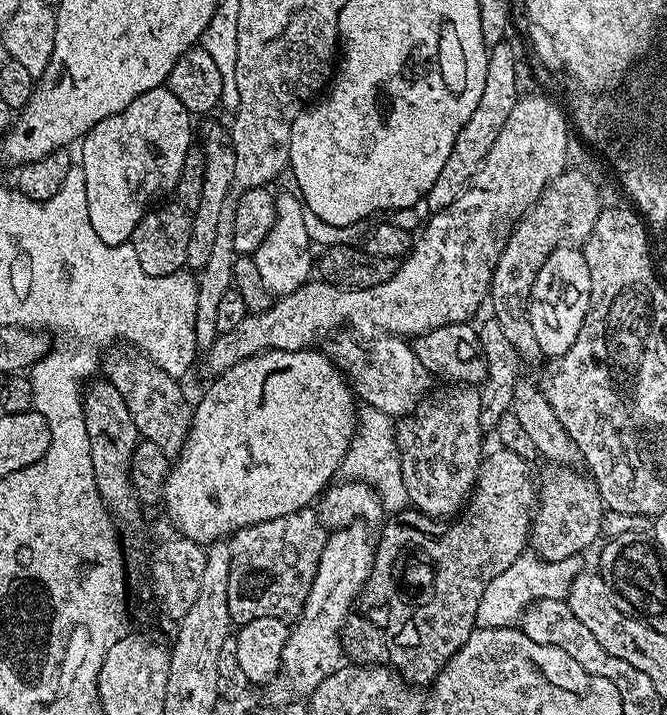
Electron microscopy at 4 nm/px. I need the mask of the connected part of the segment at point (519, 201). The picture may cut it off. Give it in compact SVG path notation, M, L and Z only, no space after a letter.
M521 95L514 110L510 110L510 118L506 118L506 126L500 132L500 137L472 177L471 185L450 206L427 217L426 223L419 229L420 237L417 240L415 237L410 251L399 261L397 270L390 279L378 286L366 288L342 288L323 278L309 279L307 284L303 284L289 296L273 299L272 305L264 312L254 312L242 318L242 322L238 322L234 330L219 333L206 352L209 370L212 374L222 373L230 370L230 366L238 366L238 362L246 358L269 350L297 352L303 348L311 349L319 345L316 343L323 336L331 337L336 334L331 332L336 332L339 328L352 327L354 331L361 332L356 333L361 337L387 334L415 338L447 324L471 321L471 316L483 306L484 300L486 304L492 291L492 276L506 241L504 223L512 226L521 217L527 216L544 188L569 167L568 132L570 134L570 120L559 103L556 105L544 96Z

